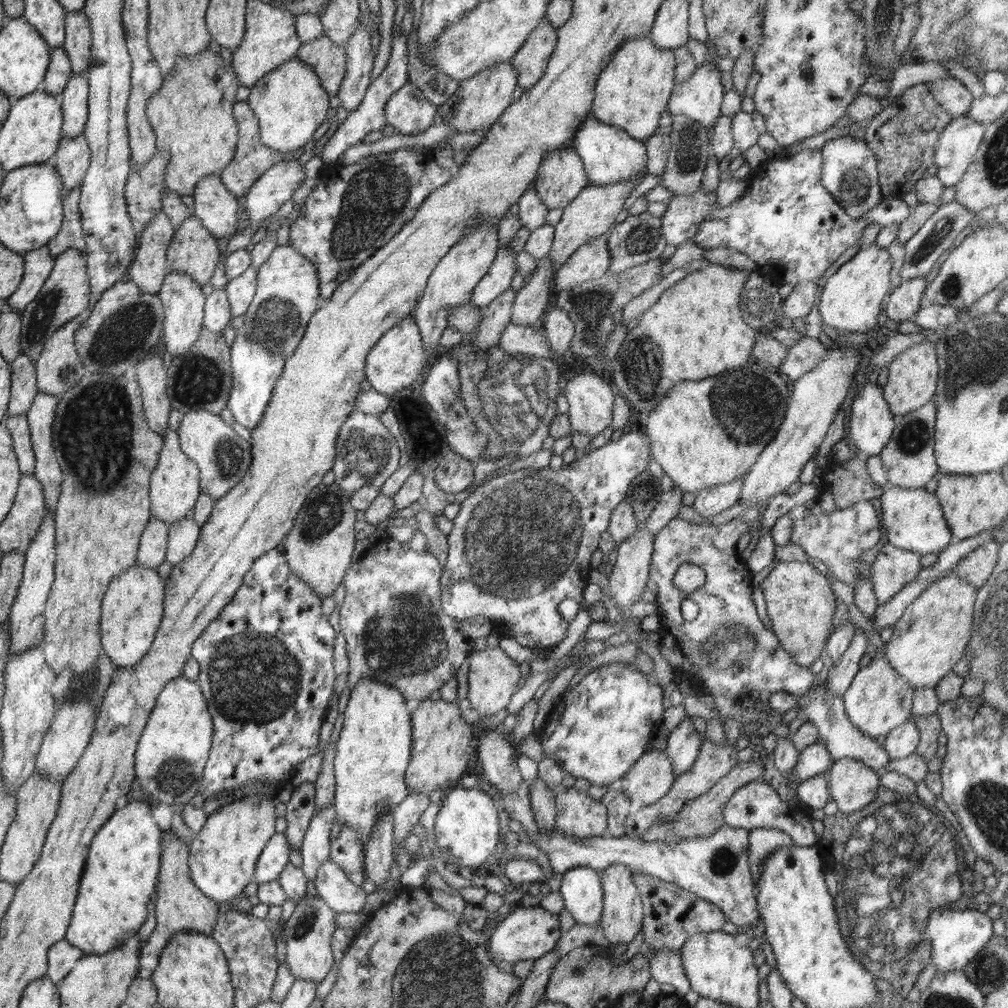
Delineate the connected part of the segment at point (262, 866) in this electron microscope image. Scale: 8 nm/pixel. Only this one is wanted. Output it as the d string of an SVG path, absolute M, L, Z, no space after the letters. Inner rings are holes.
M275 832L266 843L255 864L255 873L258 883L278 880L279 874L290 863L290 845L284 832Z

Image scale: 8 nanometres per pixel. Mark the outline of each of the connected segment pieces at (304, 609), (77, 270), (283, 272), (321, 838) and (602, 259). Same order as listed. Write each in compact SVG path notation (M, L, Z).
M273 548L262 554L260 558L254 561L250 570L243 578L242 584L236 592L236 595L230 600L230 603L222 609L222 612L206 627L206 630L197 638L192 645L191 657L195 658L199 664L199 677L197 683L200 685L202 694L206 699L210 716L213 720L213 744L209 750L209 757L206 761L203 775L200 781L200 788L197 794L204 799L215 797L218 793L228 789L248 786L256 781L276 783L277 786L283 786L291 780L290 772L296 769L296 765L306 760L312 754L318 753L318 743L320 738L320 727L324 722L324 716L328 706L328 700L332 696L334 689L334 665L332 657L334 639L337 634L330 622L322 613L322 601L314 590L310 590L301 578L290 568L282 550Z
M69 248L56 257L54 269L42 285L40 292L30 304L23 309L21 316L20 350L27 354L33 362L44 350L44 345L54 334L54 331L86 311L89 305L91 290L85 252L77 248Z
M290 244L276 245L268 260L258 268L256 286L256 294L245 312L246 320L241 332L250 340L259 342L271 352L280 353L283 359L286 359L297 348L305 334L308 321L320 307L317 303L320 289L316 268Z
M330 803L323 809L318 809L310 819L303 843L300 849L303 863L301 869L306 878L315 881L315 876L320 865L331 856L330 829L334 826L337 812Z
M608 234L583 244L570 256L570 260L560 267L552 283L558 291L600 278L610 267Z

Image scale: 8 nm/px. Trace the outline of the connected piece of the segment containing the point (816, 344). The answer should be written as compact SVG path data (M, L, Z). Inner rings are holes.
M802 337L788 348L786 358L777 369L791 382L810 372L827 353L826 343L819 339Z

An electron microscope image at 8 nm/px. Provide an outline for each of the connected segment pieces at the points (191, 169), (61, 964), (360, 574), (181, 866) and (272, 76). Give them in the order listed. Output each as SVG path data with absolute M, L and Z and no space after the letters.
M209 49L190 59L178 58L173 73L163 77L163 85L147 100L146 115L155 134L155 145L170 157L165 168L165 185L168 190L177 192L180 196L193 196L197 182L202 177L220 174L236 152L238 123L234 121L232 110L238 102L236 91L240 84L236 81L231 84L216 84L220 68L224 72L230 70L232 74L232 65Z
M64 939L50 946L47 958L45 976L54 984L58 984L74 969L76 962L82 959L82 952Z
M380 534L373 540L373 544L367 549L364 555L356 562L351 562L350 568L346 571L344 577L344 586L346 598L341 605L339 624L340 634L344 635L346 639L347 655L349 658L349 675L347 679L347 686L352 690L356 683L359 683L364 677L380 681L386 685L393 686L401 692L409 706L414 706L424 699L428 699L434 690L438 690L444 683L447 683L450 678L456 676L457 670L465 661L471 652L474 650L474 641L477 638L487 638L493 629L492 623L489 618L484 616L476 616L464 620L451 618L444 613L442 609L442 592L441 592L441 574L443 566L441 562L432 553L420 553L416 550L408 549L400 545L396 540L391 540L386 536Z
M163 831L161 840L161 863L157 878L157 897L155 902L155 913L157 923L155 929L150 933L148 941L142 946L142 954L156 954L160 957L166 943L174 938L174 933L180 931L192 931L211 936L212 929L216 924L221 905L208 898L193 882L187 863L189 857L189 845L182 837L175 833L171 835Z
M294 56L276 69L265 74L251 87L247 103L260 123L262 144L288 156L289 152L303 147L325 122L330 108L329 94L322 88L314 69Z

